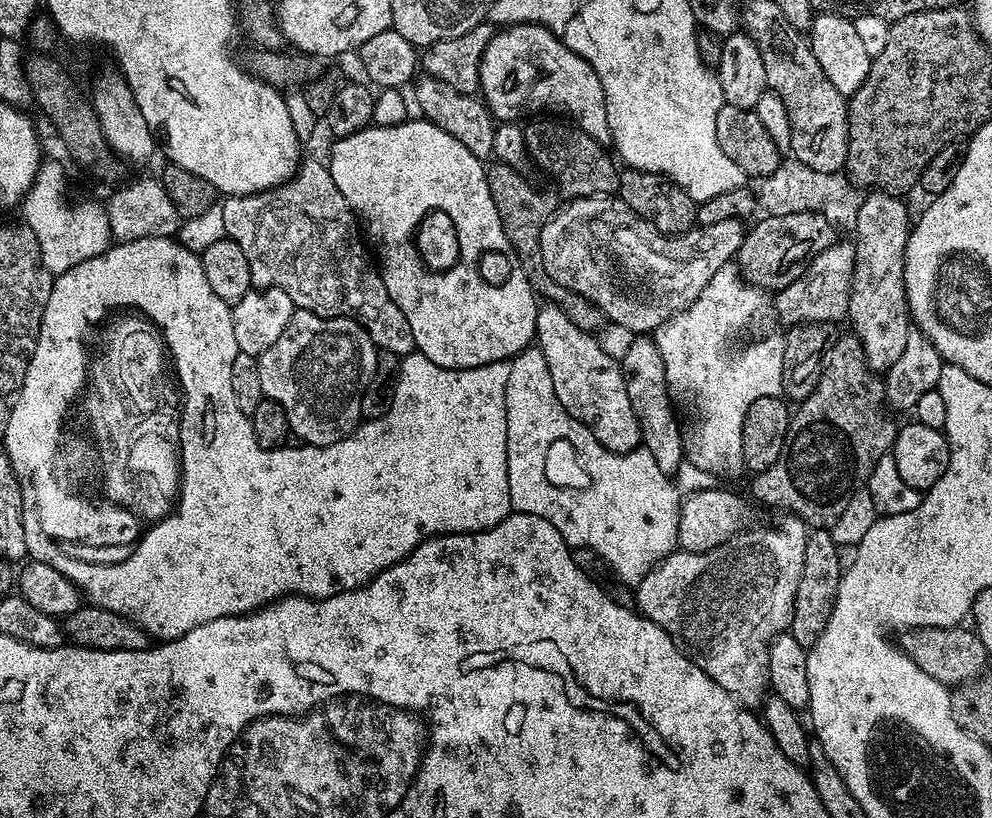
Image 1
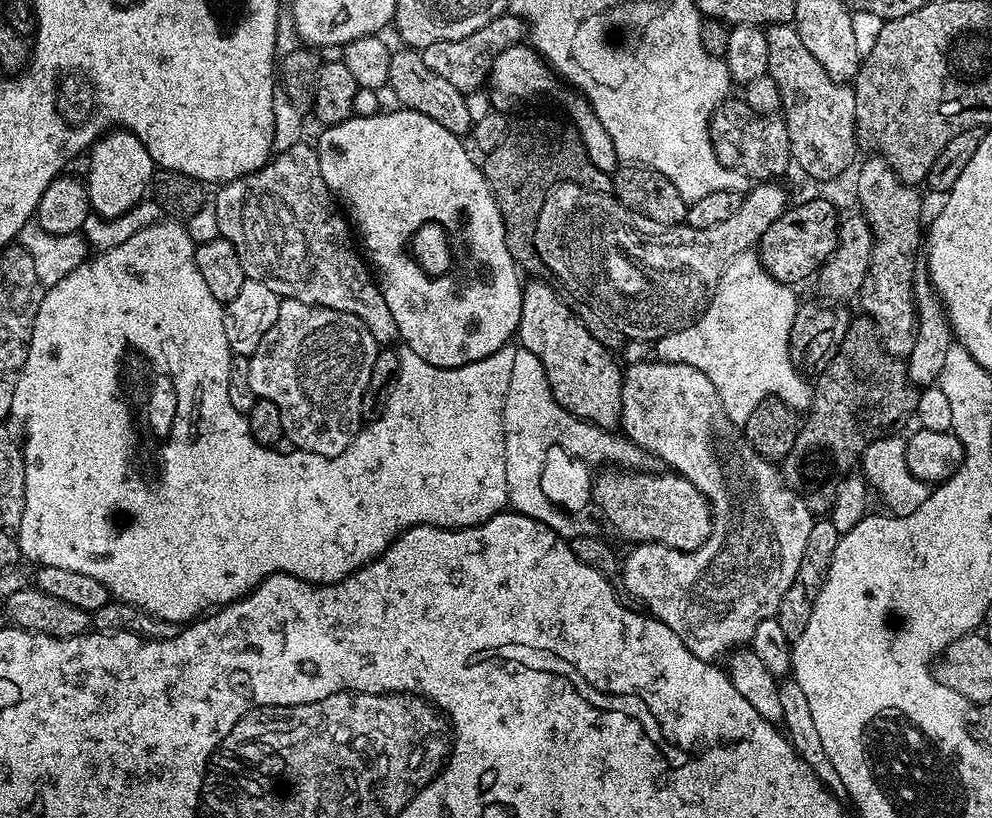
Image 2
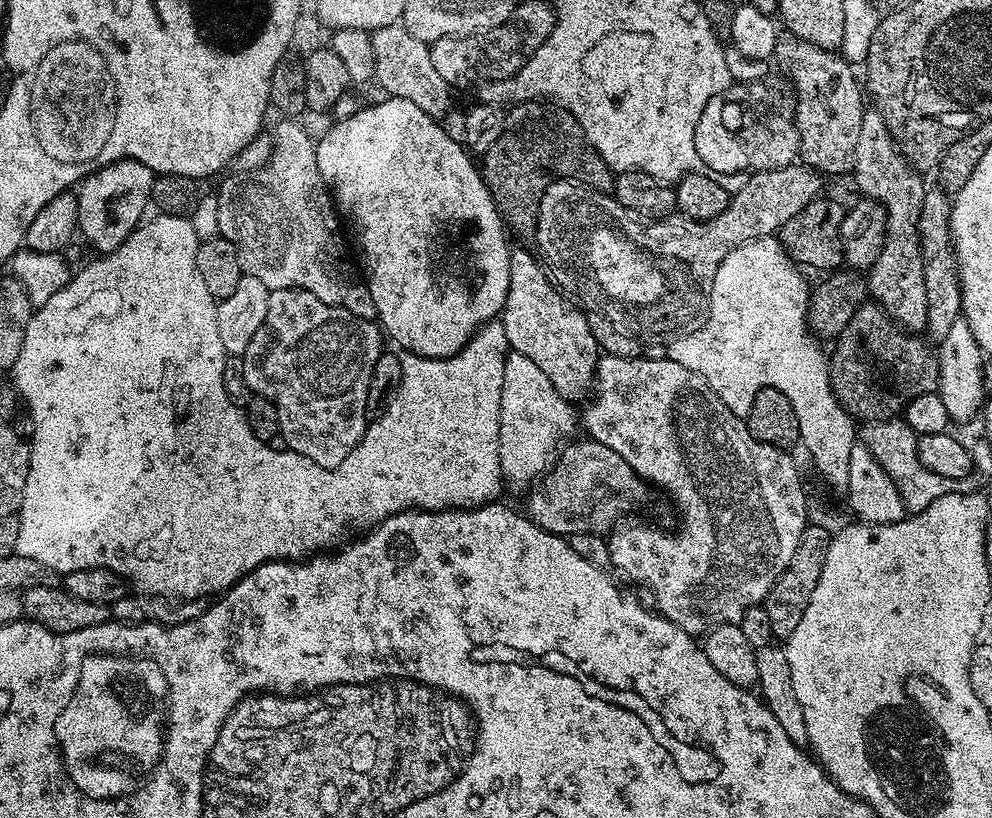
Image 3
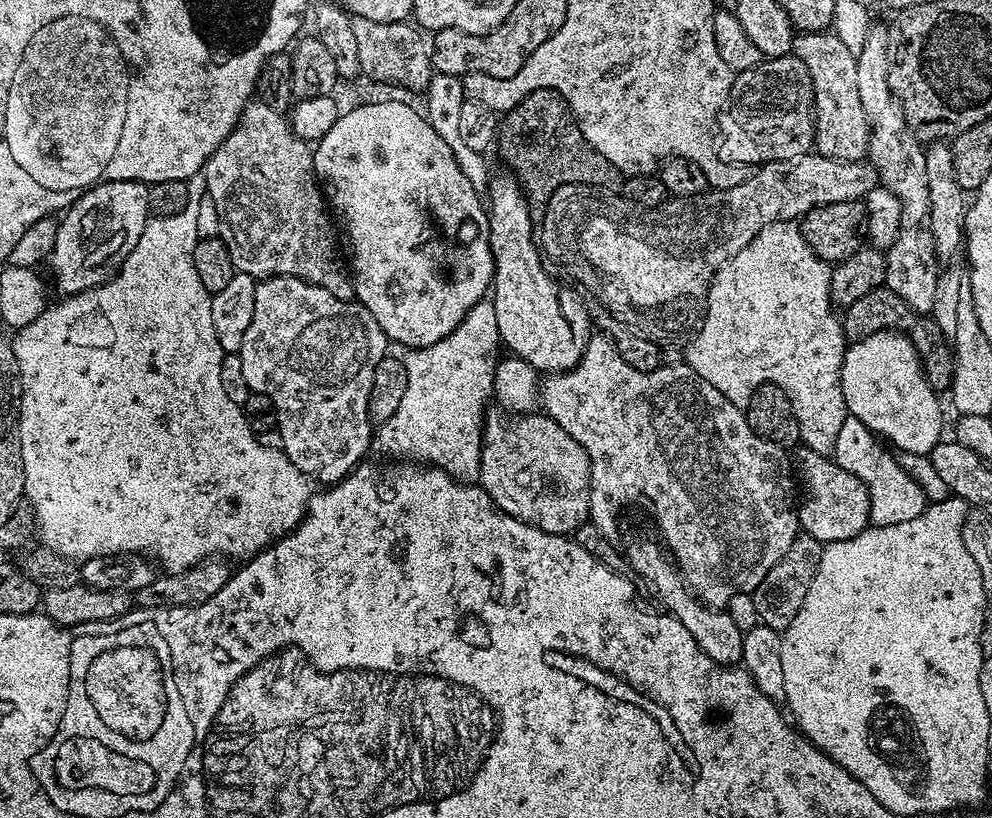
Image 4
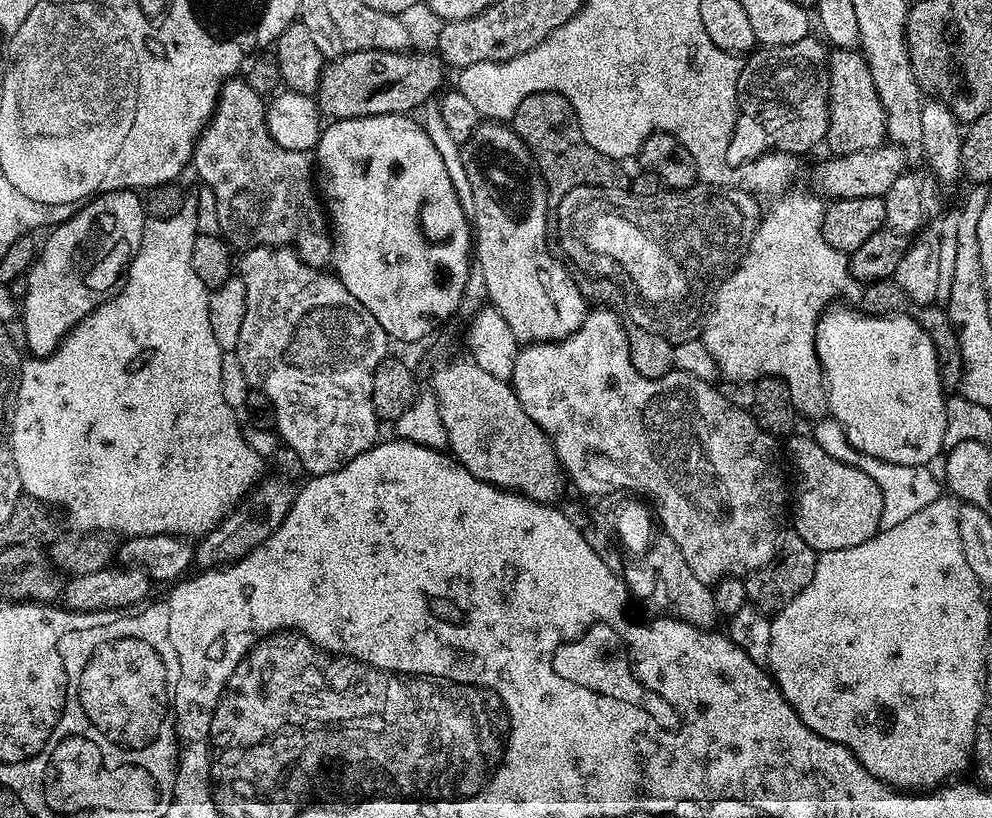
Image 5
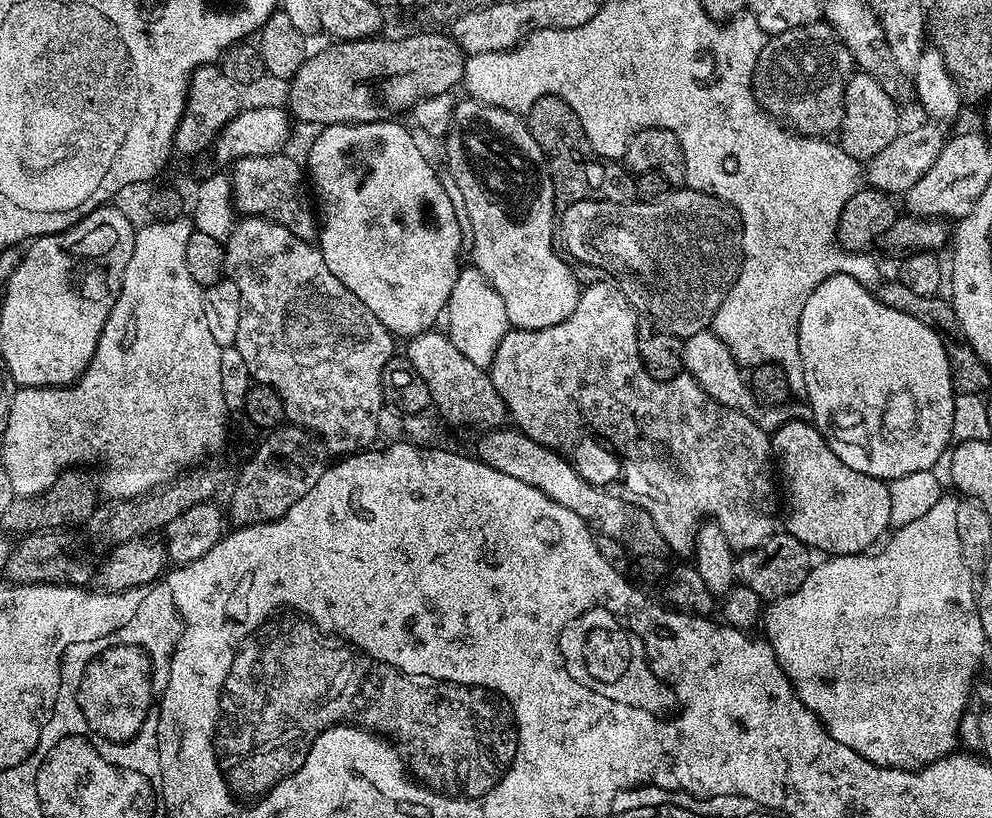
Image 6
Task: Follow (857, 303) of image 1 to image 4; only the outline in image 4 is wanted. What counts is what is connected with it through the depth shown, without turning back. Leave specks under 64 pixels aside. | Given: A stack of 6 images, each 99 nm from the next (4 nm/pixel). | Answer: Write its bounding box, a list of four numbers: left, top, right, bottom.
[856,22,940,314]

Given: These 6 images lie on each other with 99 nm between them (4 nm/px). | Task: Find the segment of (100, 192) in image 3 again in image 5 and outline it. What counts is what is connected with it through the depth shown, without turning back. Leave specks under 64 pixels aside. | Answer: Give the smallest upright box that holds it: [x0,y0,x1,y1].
[22,190,145,357]

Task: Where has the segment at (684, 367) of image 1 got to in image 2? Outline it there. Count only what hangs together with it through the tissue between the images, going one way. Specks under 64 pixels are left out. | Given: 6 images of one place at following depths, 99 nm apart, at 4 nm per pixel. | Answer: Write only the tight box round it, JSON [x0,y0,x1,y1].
[655,258,809,426]

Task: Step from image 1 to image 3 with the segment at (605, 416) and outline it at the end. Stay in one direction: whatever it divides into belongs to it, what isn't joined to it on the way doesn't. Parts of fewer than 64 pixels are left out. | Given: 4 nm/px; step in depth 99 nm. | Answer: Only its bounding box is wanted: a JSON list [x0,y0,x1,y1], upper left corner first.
[502,247,602,402]

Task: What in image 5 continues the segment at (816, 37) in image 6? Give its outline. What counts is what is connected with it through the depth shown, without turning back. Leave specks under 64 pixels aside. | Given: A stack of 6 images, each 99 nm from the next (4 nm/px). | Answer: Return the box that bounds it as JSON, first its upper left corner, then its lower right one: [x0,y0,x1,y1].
[727,35,828,166]

